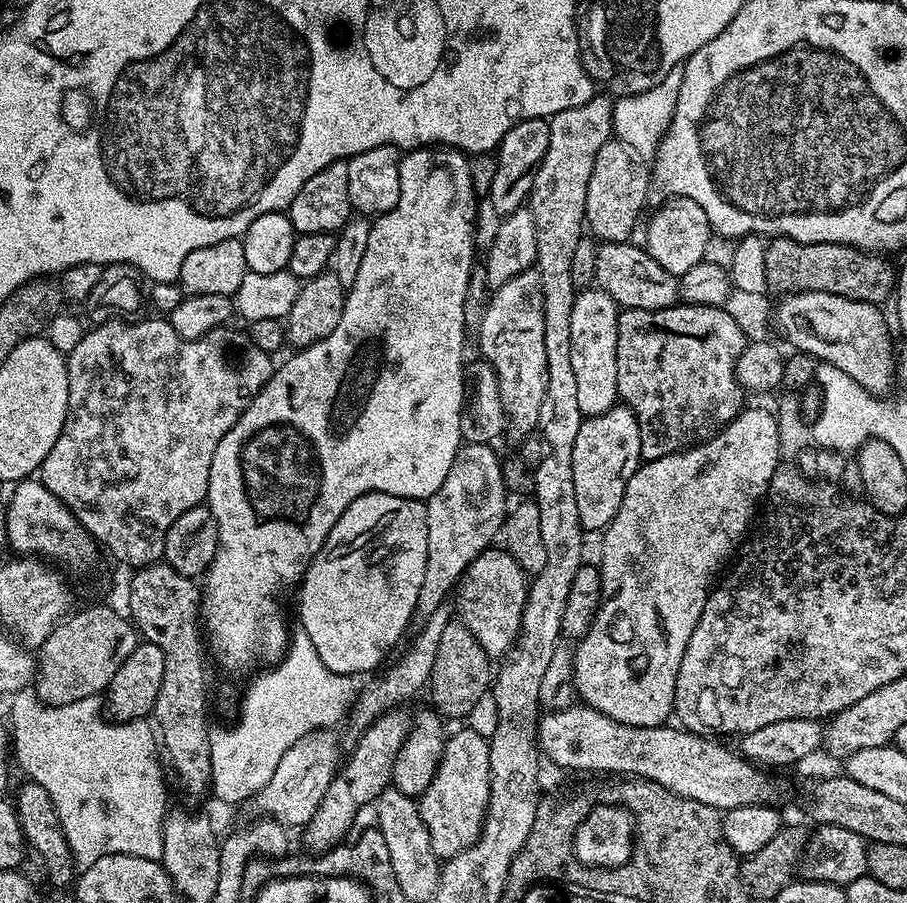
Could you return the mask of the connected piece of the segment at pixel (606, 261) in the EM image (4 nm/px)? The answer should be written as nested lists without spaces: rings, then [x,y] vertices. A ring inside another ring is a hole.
[[[601,243],[597,247],[595,283],[600,290],[608,292],[621,309],[662,310],[672,307],[680,295],[677,277],[667,273],[639,243],[634,243]]]

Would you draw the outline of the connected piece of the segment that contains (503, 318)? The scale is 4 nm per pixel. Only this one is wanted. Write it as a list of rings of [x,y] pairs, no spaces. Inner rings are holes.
[[[529,270],[510,278],[495,289],[492,301],[484,308],[484,317],[480,320],[479,355],[488,361],[496,371],[498,390],[502,398],[506,417],[506,432],[516,442],[537,431],[542,410],[542,398],[546,395],[547,362],[545,349],[545,321],[543,320],[543,292],[540,289],[539,274]]]

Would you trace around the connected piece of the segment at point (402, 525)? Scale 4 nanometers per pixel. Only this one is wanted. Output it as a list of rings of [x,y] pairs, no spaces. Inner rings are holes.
[[[368,492],[365,496],[358,497],[354,502],[350,502],[350,506],[346,506],[346,510],[342,514],[342,518],[338,518],[338,522],[334,522],[334,526],[330,530],[330,534],[326,538],[326,542],[322,546],[322,550],[318,550],[316,557],[310,562],[310,566],[304,572],[304,579],[298,585],[298,593],[300,592],[300,620],[299,627],[306,630],[306,634],[310,634],[310,642],[314,642],[314,650],[318,650],[318,658],[322,658],[322,662],[330,670],[334,670],[334,674],[342,674],[343,676],[359,677],[359,672],[375,673],[380,663],[388,656],[388,651],[399,642],[404,636],[404,631],[408,628],[408,623],[414,620],[416,616],[416,603],[418,602],[418,594],[422,591],[422,577],[426,575],[426,504],[423,500],[411,500],[410,498],[402,498],[394,494],[386,494],[385,492]]]

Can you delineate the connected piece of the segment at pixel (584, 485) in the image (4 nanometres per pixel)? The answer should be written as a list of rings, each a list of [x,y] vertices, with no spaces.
[[[617,402],[609,412],[584,418],[578,438],[574,438],[574,498],[578,498],[580,525],[589,533],[599,533],[618,514],[626,482],[641,466],[640,431],[636,415],[623,402]]]

